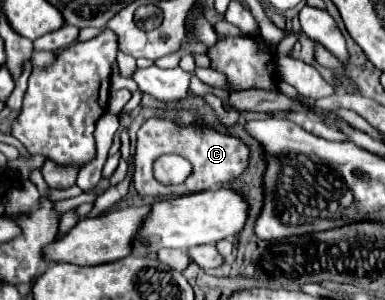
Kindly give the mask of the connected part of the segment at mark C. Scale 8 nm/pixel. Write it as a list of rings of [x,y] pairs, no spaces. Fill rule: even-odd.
[[[152,116],[148,118],[137,132],[136,152],[134,156],[134,188],[140,196],[166,196],[166,194],[192,194],[198,190],[212,190],[222,184],[236,180],[246,168],[250,160],[250,148],[240,140],[228,134],[222,134],[210,126],[192,126],[178,124],[172,118]],[[160,154],[178,154],[192,162],[194,170],[188,180],[180,186],[162,186],[152,176],[152,162]]]

